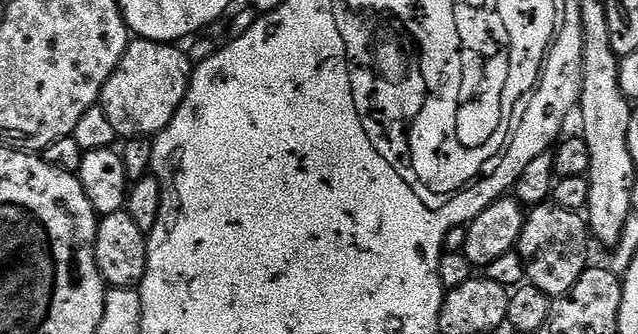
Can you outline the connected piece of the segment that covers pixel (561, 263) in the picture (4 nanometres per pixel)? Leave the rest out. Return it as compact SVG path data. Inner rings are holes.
M548 200L526 211L517 252L525 264L526 281L545 292L552 300L565 296L587 271L587 253L593 247L587 219L580 211L556 206Z

